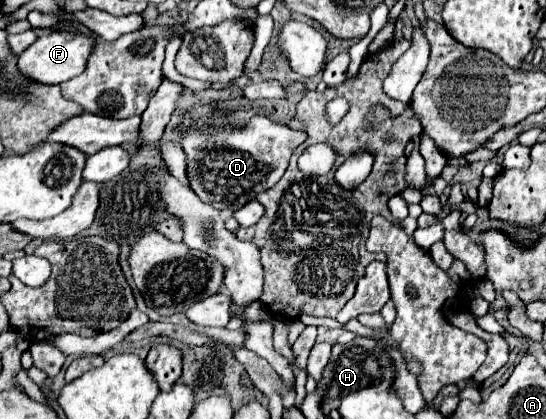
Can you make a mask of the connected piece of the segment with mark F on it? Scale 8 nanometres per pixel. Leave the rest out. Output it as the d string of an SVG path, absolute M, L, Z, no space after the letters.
M67 30L49 32L45 36L37 38L37 42L33 42L23 54L17 56L19 72L27 80L37 82L37 84L61 84L83 72L83 68L87 64L87 56L91 54L93 46L95 46L95 40L81 32L67 32Z

